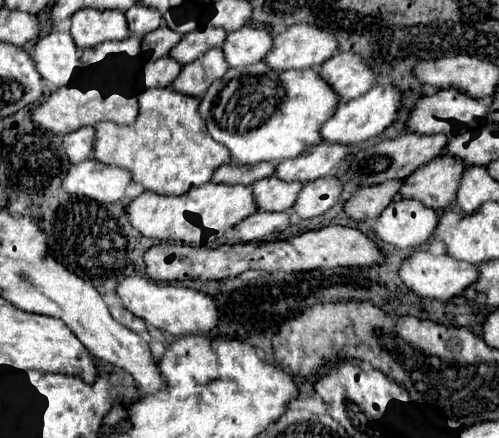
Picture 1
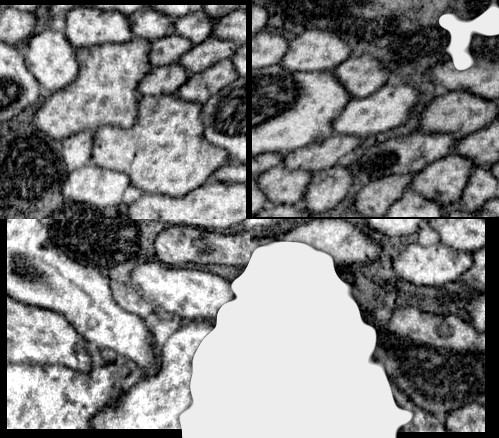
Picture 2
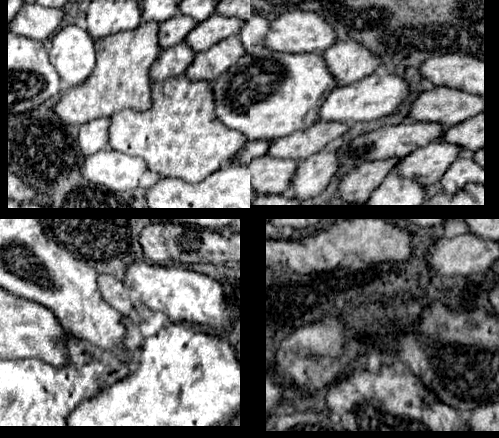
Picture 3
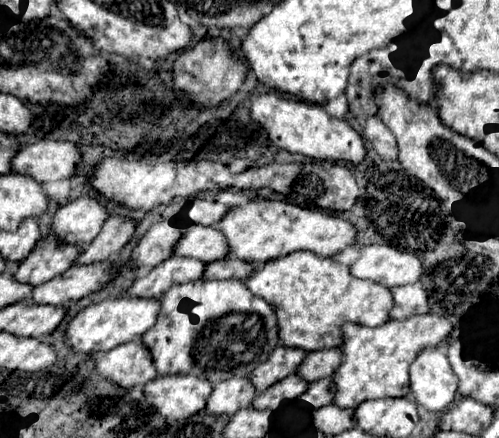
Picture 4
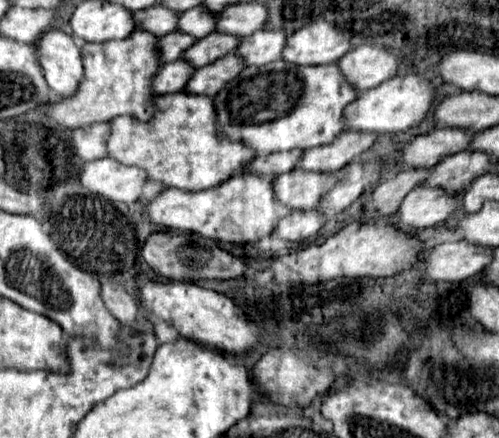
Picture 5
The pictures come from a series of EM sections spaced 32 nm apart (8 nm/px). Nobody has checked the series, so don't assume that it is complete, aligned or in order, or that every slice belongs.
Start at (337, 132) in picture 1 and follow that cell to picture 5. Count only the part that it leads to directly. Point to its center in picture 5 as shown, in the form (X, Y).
(402, 104)

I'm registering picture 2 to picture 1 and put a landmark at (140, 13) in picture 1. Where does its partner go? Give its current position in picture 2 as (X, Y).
(144, 19)

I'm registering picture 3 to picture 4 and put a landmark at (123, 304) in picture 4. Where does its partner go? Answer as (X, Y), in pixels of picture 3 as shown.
(359, 115)

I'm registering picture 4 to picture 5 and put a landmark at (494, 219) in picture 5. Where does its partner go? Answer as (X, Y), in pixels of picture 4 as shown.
(7, 207)

